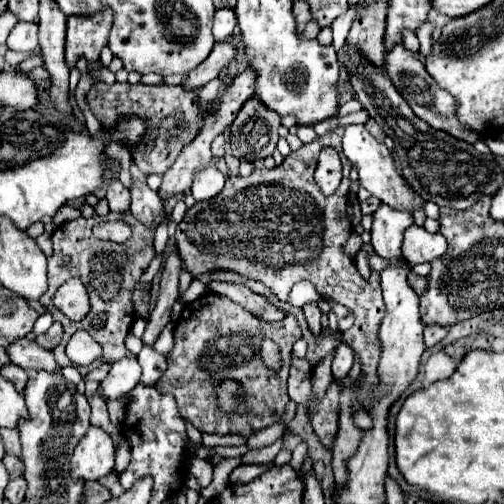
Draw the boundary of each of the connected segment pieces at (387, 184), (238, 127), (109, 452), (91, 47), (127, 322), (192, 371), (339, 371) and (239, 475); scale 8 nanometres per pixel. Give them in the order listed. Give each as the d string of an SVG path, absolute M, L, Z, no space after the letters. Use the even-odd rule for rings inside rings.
M349 124L345 128L345 134L343 134L343 154L357 168L359 184L365 186L381 202L385 202L389 206L395 206L399 210L407 210L407 212L411 212L415 208L423 208L425 200L411 190L411 186L405 182L405 178L399 176L387 146L383 142L379 142L377 138L373 138L363 124Z
M255 96L249 98L249 102L245 102L245 106L241 108L241 112L237 114L237 118L231 124L231 154L239 160L249 160L249 162L257 162L257 160L265 160L267 156L273 154L277 140L279 140L279 122L281 118L273 112L269 112Z
M91 426L89 432L77 444L71 460L73 480L99 480L107 476L115 466L113 440L105 430Z
M101 10L99 14L91 16L91 18L77 18L77 16L69 16L67 18L67 40L65 40L65 60L69 68L75 68L79 58L85 58L87 64L93 64L99 60L99 54L103 50L103 46L107 44L109 38L109 30L111 30L111 22L113 16L109 10Z
M109 212L107 216L93 216L93 218L77 218L71 220L67 224L61 224L53 236L53 256L49 258L49 290L39 298L39 302L53 314L53 318L57 322L61 322L63 326L63 340L61 344L53 350L55 358L61 366L75 366L67 354L65 354L65 344L71 338L73 332L85 328L103 348L103 358L109 362L115 362L123 356L129 356L131 352L125 348L125 336L131 330L131 324L135 320L135 310L133 310L133 302L131 302L131 290L133 286L139 282L141 274L147 270L149 262L155 256L153 250L153 230L149 230L147 226L139 224L137 220L133 220L133 216L127 214L117 214L117 212ZM107 220L121 220L127 222L133 230L131 238L125 244L115 244L115 242L105 242L105 240L95 240L91 228L97 222L107 222ZM79 276L87 290L89 290L89 298L91 298L91 312L83 322L71 322L67 320L61 312L57 312L57 308L53 308L51 304L51 296L55 294L55 290L69 278Z
M207 292L195 302L187 304L183 318L179 320L179 324L175 324L175 346L169 354L165 354L167 370L155 382L155 386L159 392L169 392L177 398L181 416L197 430L207 434L237 432L249 436L281 420L285 404L289 402L287 376L291 366L291 350L293 344L301 338L301 328L293 314L285 316L279 322L265 322L259 318L255 322L257 324L253 324L251 328L251 314L237 302L229 300L227 296ZM263 338L271 338L281 348L283 368L277 374L269 372L261 362L259 342ZM223 380L241 382L243 388L243 402L231 414L217 410L215 386Z
M339 344L333 360L333 376L337 380L343 380L349 374L351 366L353 366L353 348L349 348L347 344Z
M241 464L231 472L231 482L241 484L241 482L251 482L253 478L261 476L265 470L271 470L273 464Z

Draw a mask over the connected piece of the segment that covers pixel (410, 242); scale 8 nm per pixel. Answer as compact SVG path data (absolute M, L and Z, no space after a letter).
M409 226L405 230L403 240L403 254L411 266L431 262L445 254L447 242L441 234L431 234L423 226Z

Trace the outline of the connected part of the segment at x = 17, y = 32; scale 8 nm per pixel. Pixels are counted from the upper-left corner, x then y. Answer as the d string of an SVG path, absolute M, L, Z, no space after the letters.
M19 22L9 38L7 46L15 52L35 52L39 48L39 38L37 38L37 22Z

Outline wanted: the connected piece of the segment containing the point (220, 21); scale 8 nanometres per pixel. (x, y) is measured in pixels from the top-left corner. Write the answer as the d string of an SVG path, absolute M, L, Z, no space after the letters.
M223 8L223 10L217 10L215 12L213 36L215 36L217 42L225 42L235 32L235 26L237 26L237 18L235 18L235 12L233 10Z

